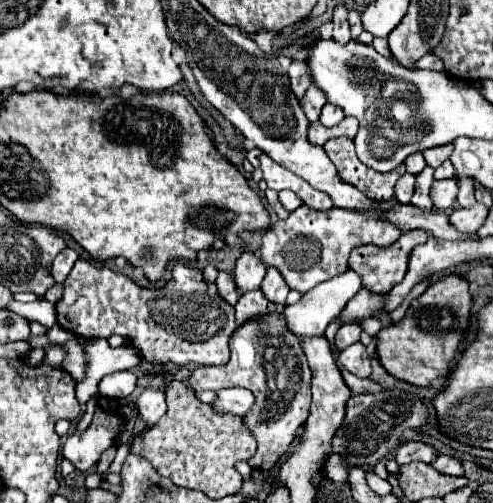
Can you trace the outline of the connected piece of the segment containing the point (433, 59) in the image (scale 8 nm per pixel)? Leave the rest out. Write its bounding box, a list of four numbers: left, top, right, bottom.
[416,55,444,71]

